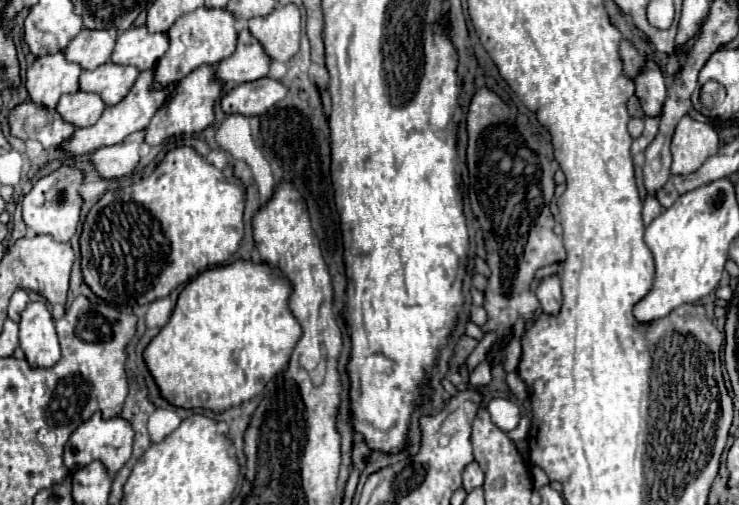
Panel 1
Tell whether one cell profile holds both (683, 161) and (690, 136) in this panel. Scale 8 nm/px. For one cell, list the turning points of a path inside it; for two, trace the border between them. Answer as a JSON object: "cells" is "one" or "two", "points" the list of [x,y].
{"cells":"one","points":[[696,154]]}

